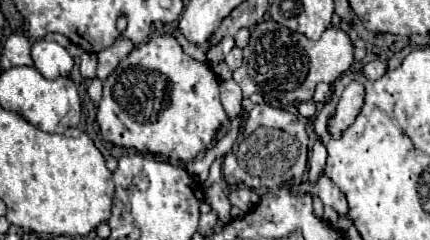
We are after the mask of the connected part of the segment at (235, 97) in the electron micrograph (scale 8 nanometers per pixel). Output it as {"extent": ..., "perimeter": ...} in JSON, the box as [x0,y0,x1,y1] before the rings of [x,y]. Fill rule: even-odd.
{"extent":[221,80,241,118],"perimeter":[[[227,80],[227,82],[221,82],[221,104],[227,112],[229,118],[235,118],[241,110],[241,88],[235,80]]]}

